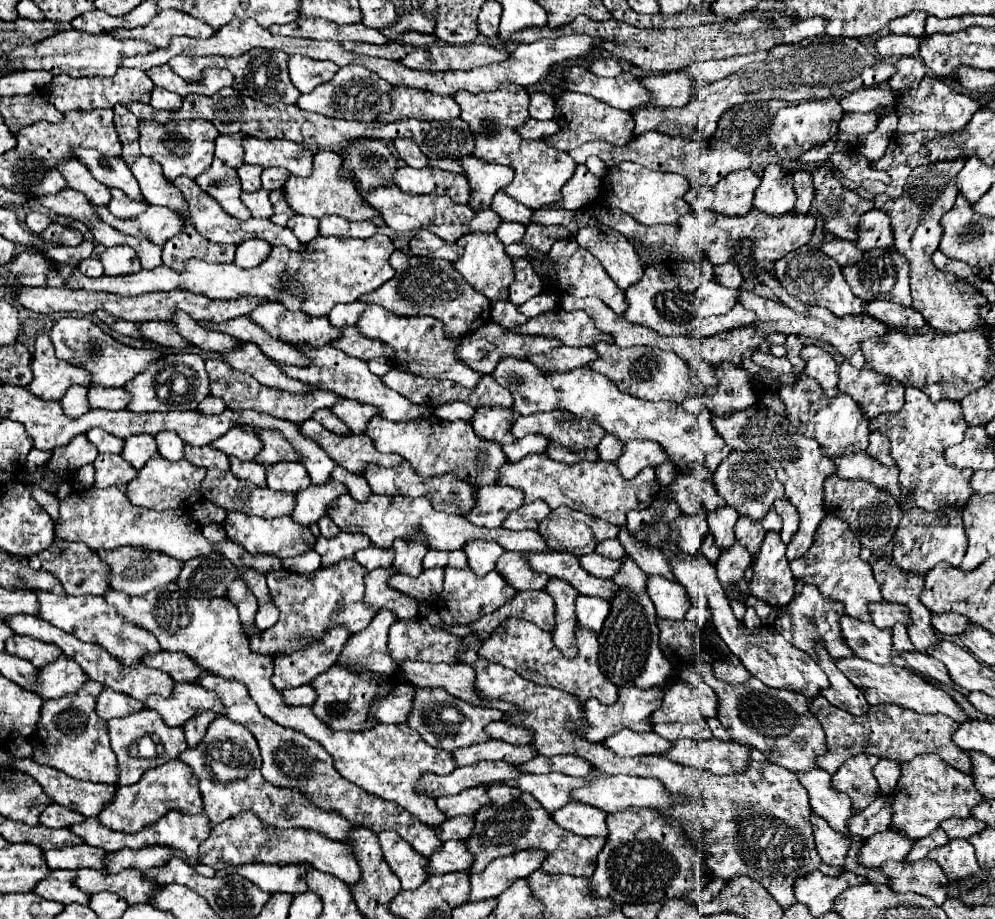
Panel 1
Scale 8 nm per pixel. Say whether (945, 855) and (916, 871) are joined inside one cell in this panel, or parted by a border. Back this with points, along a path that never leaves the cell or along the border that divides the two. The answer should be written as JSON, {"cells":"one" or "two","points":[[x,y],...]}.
{"cells":"two","points":[[927,857],[929,859],[935,860],[940,865],[940,868],[944,870],[945,875],[948,877],[949,881]]}

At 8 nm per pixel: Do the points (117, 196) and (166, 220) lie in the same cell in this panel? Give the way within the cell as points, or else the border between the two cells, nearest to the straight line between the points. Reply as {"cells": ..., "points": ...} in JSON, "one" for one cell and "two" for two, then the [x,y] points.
{"cells":"two","points":[[107,206],[110,209],[110,212],[114,214],[114,216],[123,219],[130,219],[144,212],[144,210],[149,205]]}

